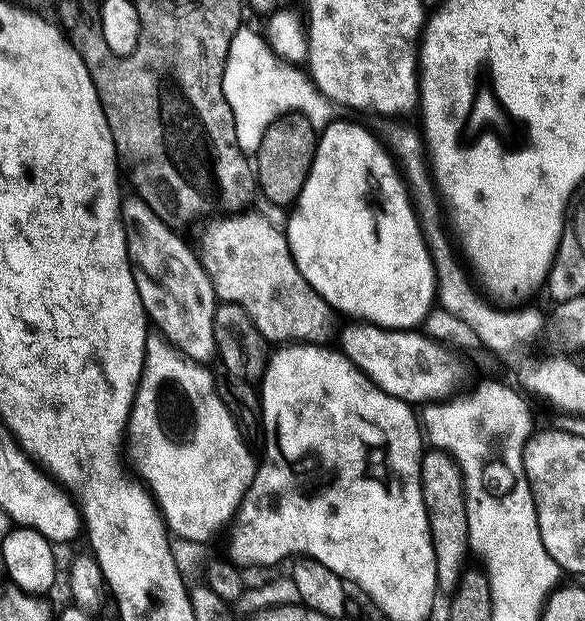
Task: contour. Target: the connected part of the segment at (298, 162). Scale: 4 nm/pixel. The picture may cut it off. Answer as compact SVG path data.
M291 112L273 120L270 128L262 136L262 144L258 144L254 155L254 177L259 191L266 194L292 194L298 196L308 179L310 168L314 164L317 127L312 127L310 119L304 112Z

